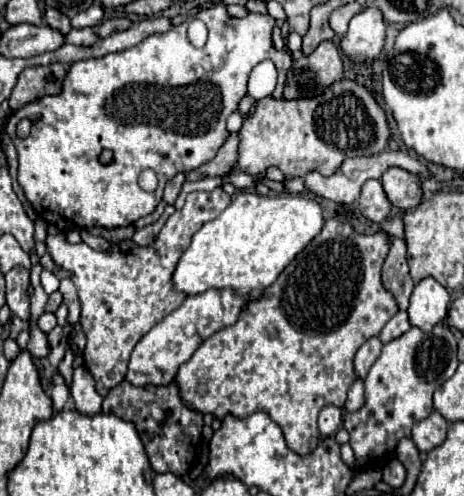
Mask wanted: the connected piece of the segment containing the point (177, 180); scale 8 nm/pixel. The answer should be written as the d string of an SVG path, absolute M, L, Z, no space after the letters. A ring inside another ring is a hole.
M175 174L175 176L167 182L165 194L163 194L163 200L165 200L167 204L173 204L173 202L175 202L175 198L177 198L183 182L185 182L185 174Z

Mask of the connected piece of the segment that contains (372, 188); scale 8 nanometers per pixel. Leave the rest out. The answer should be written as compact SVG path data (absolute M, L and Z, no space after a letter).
M367 180L363 184L361 198L359 198L359 210L369 222L381 224L383 220L387 220L391 212L391 202L387 200L379 180Z

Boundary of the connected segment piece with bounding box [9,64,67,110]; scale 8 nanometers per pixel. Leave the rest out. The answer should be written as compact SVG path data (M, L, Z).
M53 64L53 82L47 82L49 76L51 76L51 66L27 68L25 72L21 72L17 86L13 88L13 92L9 96L9 106L13 110L19 110L37 98L61 94L61 86L67 76L67 66Z

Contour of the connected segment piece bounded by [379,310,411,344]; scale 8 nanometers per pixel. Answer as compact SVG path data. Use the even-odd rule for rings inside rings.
M399 310L399 312L397 312L397 314L395 314L387 324L385 324L385 328L381 330L379 338L381 338L381 342L383 342L383 344L387 344L389 340L393 340L393 338L397 338L397 336L405 334L409 328L411 328L411 324L409 324L407 312Z

